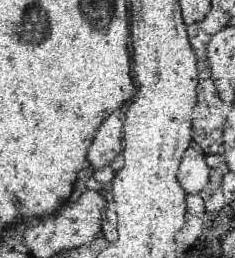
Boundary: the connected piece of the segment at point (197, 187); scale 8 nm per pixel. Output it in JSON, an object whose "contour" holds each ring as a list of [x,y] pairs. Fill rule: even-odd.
{"contour":[[[191,143],[189,149],[185,151],[179,167],[179,183],[183,183],[183,189],[187,193],[199,193],[207,181],[209,181],[211,169],[205,163],[203,151],[199,145]]]}

